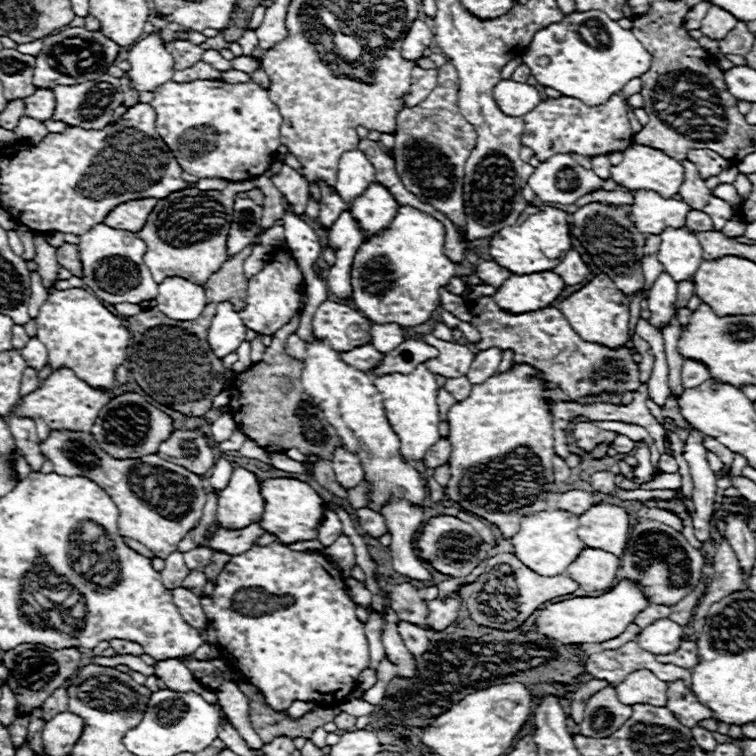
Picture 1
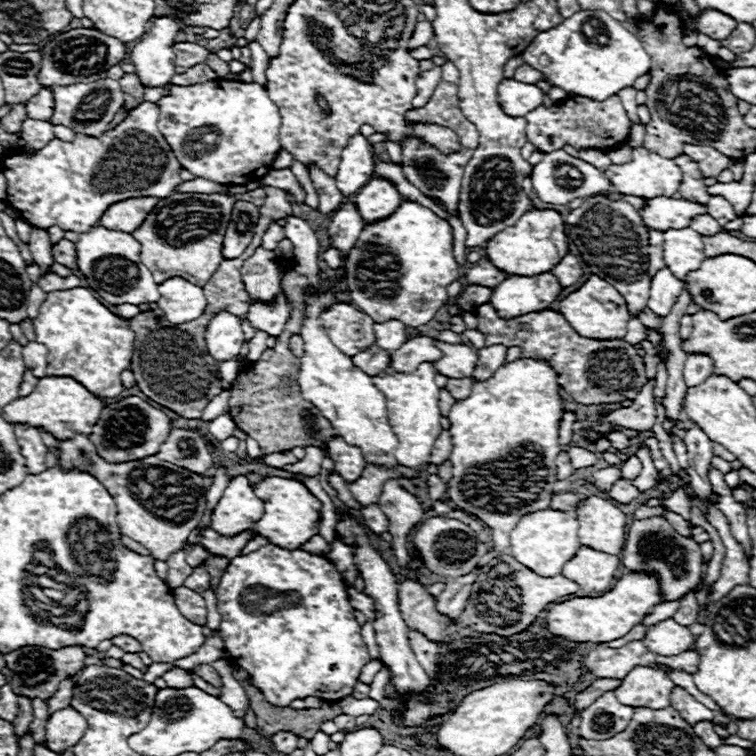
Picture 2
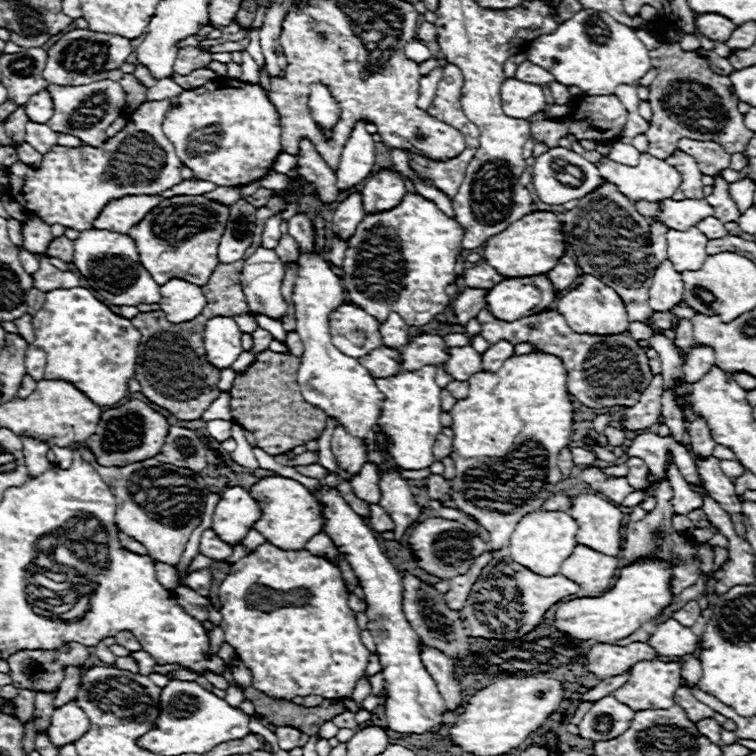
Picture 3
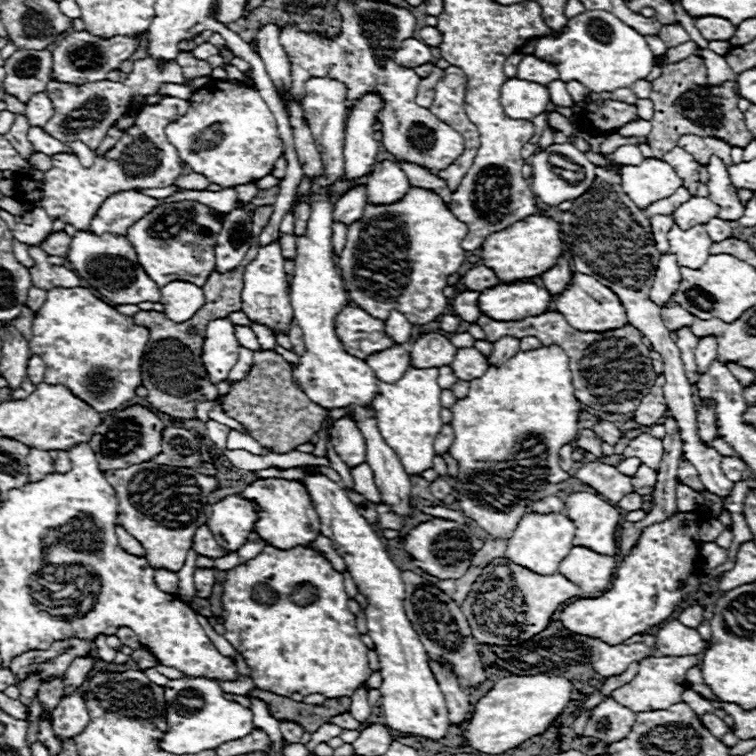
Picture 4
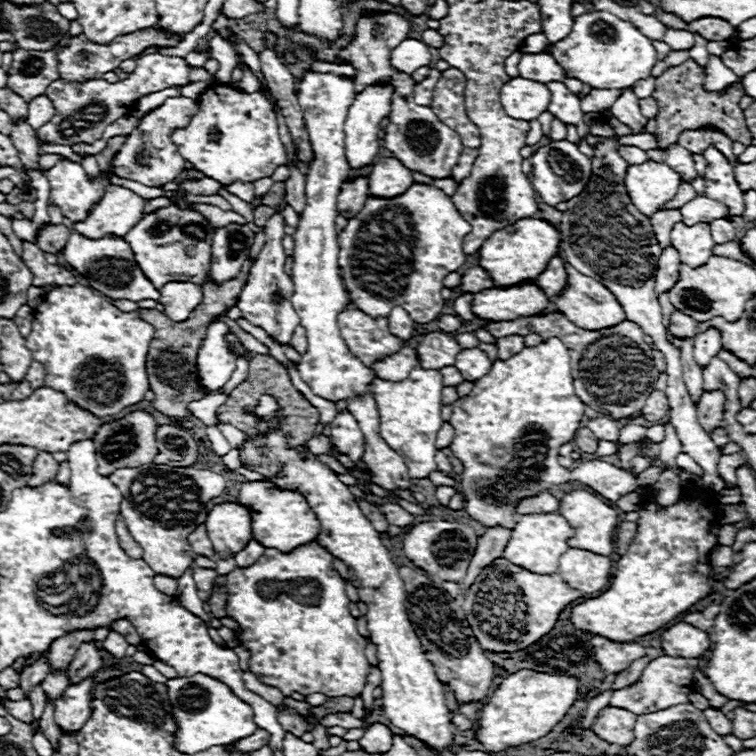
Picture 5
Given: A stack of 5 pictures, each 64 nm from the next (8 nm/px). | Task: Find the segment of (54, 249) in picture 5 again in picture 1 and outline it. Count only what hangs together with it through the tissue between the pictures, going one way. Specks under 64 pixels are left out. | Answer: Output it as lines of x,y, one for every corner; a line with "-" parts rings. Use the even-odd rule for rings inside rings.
62,244
58,248
58,264
66,270
70,270
74,276
82,276
82,260
78,246
74,244

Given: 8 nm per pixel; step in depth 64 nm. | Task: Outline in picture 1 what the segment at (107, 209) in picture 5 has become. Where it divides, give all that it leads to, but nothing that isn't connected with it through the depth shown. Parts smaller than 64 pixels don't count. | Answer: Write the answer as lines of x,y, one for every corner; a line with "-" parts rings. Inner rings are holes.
142,198
142,200
130,200
120,206
116,206
104,220
104,224
122,228
122,230
134,230
140,232
142,226
146,224
148,214
156,206
154,198

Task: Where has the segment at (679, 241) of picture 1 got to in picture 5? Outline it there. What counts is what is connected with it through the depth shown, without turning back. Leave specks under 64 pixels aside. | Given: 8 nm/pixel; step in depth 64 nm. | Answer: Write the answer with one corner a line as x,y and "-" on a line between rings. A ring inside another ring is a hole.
678,222
672,232
670,232
670,242
680,254
680,262
698,268
708,262
712,256
714,240
710,236
710,226
708,224
696,224
696,226
684,226

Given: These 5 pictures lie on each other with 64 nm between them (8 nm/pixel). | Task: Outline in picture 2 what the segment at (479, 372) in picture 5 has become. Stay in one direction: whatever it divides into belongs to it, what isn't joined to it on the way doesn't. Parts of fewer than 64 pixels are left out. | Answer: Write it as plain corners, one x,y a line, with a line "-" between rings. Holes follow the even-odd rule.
436,340
434,344
442,350
442,358
438,362
432,362
438,374
448,378
466,378
472,374
478,360
476,350
464,344
446,344
440,340

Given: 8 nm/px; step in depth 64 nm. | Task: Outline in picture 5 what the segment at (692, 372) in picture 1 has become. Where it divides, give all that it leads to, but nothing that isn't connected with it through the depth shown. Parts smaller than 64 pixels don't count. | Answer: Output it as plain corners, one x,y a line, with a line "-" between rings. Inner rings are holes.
710,328
702,334
698,334
694,338
694,358
698,362
700,368
706,368
710,364
710,360
720,352
722,342
720,342
720,334
718,330

